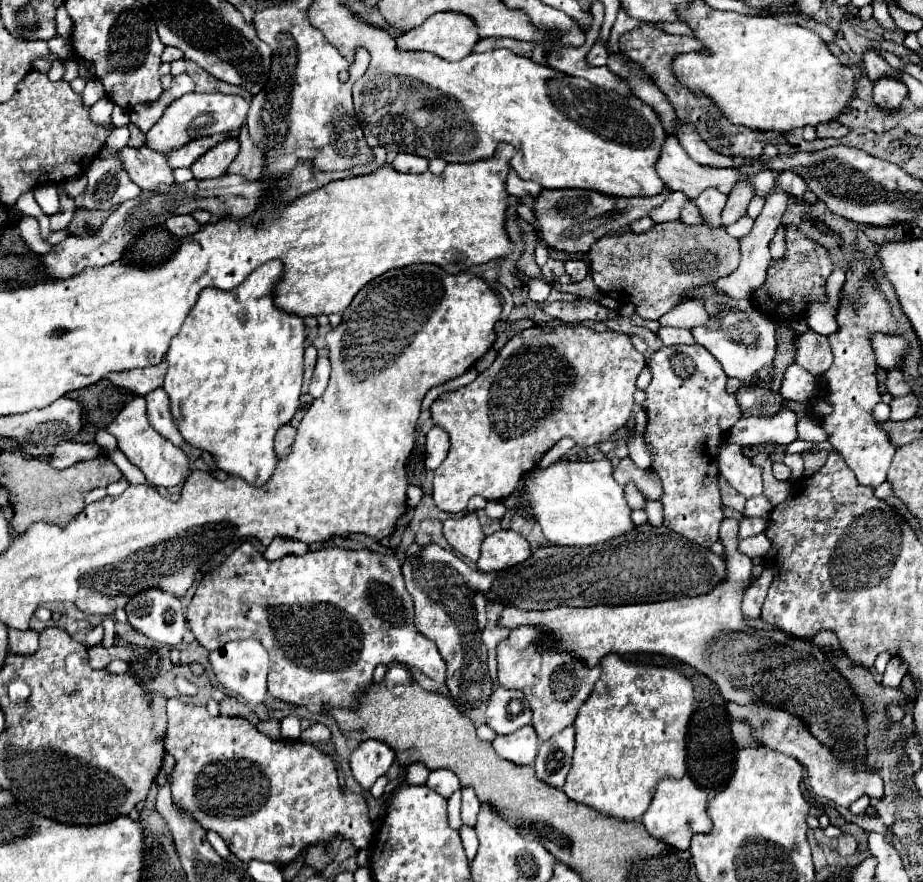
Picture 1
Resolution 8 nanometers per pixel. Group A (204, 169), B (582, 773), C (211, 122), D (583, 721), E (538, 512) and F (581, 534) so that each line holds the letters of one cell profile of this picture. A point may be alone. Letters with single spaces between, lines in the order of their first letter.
A
B D
C
E F

